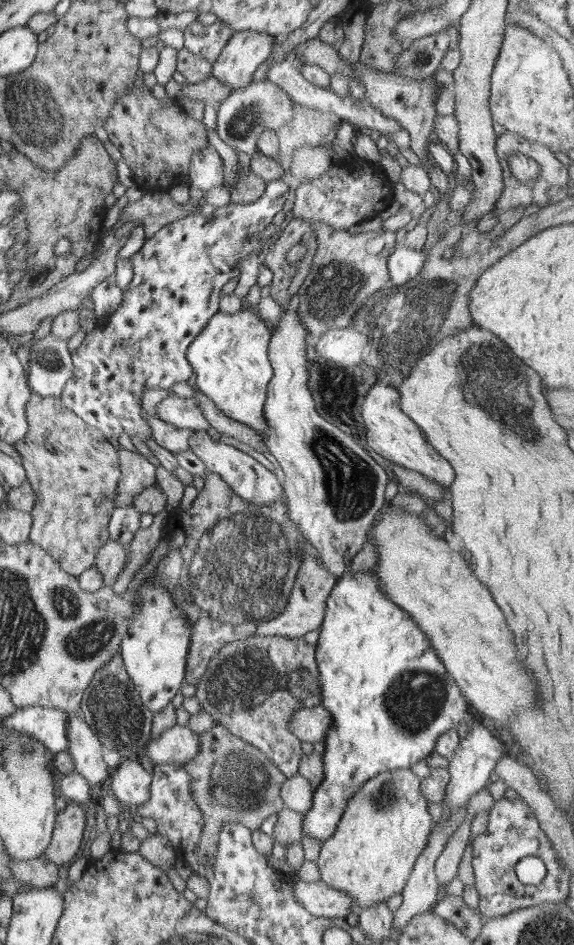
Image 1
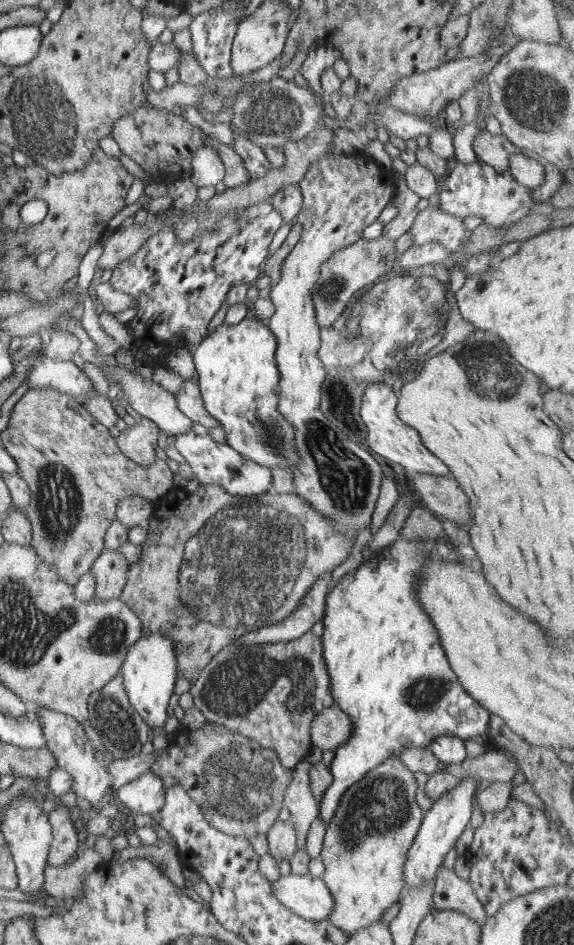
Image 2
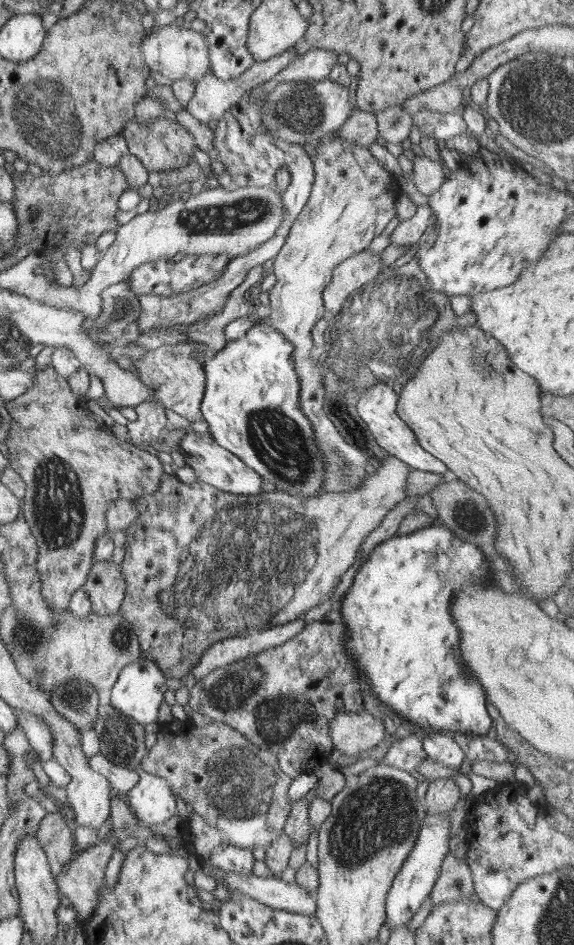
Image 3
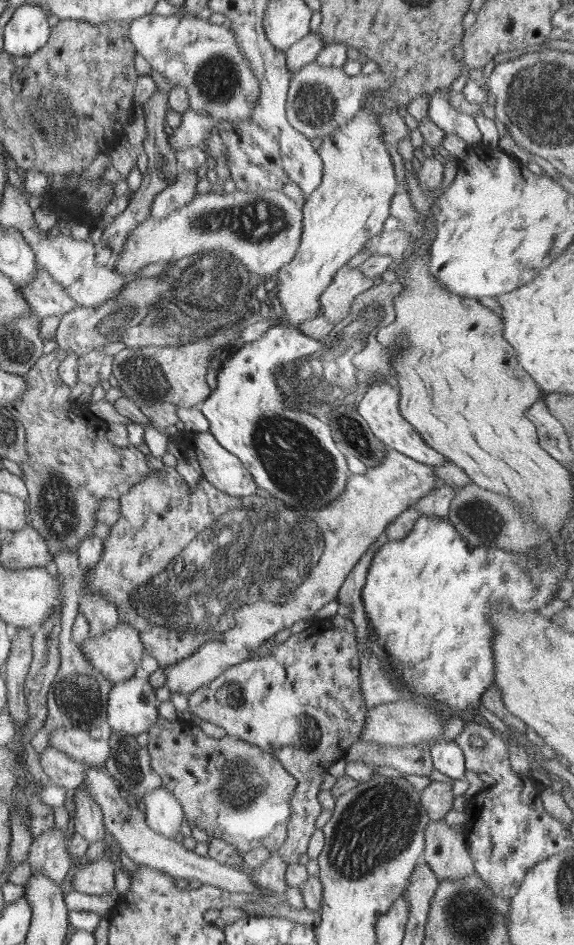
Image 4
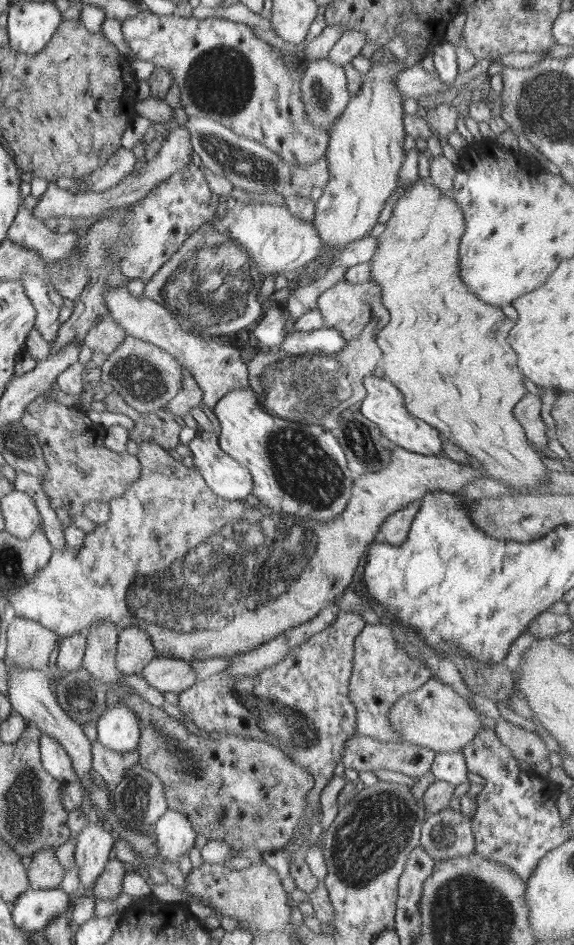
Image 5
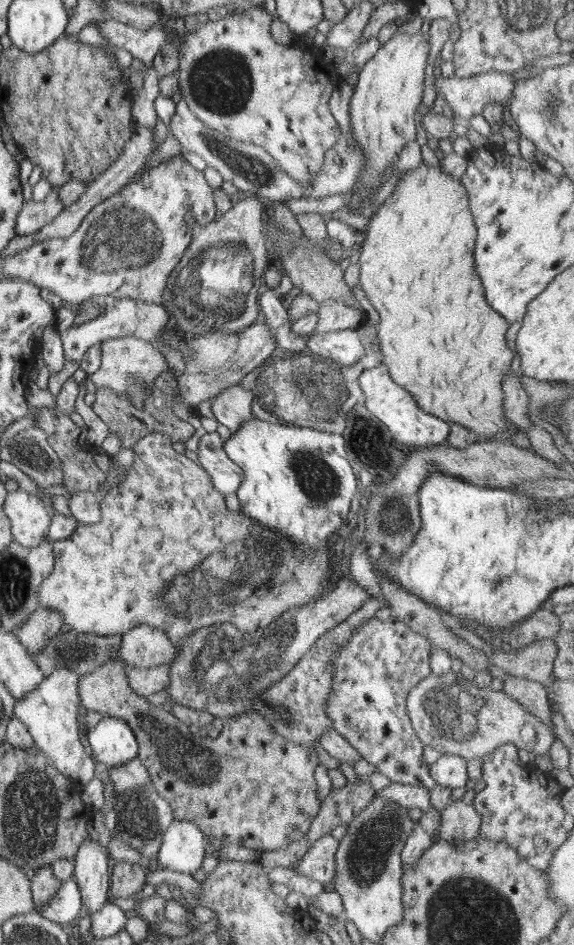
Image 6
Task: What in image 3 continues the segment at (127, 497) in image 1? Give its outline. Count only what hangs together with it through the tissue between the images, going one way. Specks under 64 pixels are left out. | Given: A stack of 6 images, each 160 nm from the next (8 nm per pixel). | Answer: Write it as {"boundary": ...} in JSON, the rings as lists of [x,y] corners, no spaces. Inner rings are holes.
{"boundary":[[[159,401],[141,402],[134,409],[137,412],[137,418],[127,423],[129,437],[126,442],[148,445],[170,428],[164,411],[165,406]]]}

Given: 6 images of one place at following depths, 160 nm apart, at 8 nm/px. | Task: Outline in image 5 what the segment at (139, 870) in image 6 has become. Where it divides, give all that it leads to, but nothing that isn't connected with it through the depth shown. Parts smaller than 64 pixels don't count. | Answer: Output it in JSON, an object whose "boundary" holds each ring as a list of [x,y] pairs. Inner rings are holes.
{"boundary":[[[111,857],[104,867],[102,874],[95,880],[92,892],[96,899],[114,900],[122,890],[122,881],[131,867],[125,862],[119,861],[115,857]]]}

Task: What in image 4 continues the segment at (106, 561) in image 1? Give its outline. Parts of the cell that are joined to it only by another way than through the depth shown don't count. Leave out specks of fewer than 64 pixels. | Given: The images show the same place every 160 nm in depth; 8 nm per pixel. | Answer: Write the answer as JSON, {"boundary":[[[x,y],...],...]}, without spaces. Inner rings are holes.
{"boundary":[[[87,584],[86,589],[84,589],[84,595],[79,601],[79,612],[86,616],[86,619],[88,620],[90,636],[96,637],[98,635],[104,635],[106,631],[113,630],[116,625],[119,624],[119,617],[116,605],[112,604],[107,598],[105,598],[103,594],[101,594],[101,592],[91,592],[91,590],[87,590]]]}

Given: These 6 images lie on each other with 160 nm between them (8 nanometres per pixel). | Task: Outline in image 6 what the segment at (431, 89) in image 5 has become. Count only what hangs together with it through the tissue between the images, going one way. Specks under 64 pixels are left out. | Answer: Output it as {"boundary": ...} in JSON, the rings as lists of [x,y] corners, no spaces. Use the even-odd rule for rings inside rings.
{"boundary":[[[489,71],[474,77],[443,78],[439,76],[434,80],[437,95],[442,95],[446,103],[450,105],[453,112],[454,123],[461,126],[470,127],[469,119],[481,114],[483,106],[488,103],[502,102],[509,104],[514,92],[516,80],[514,76],[506,71]]]}

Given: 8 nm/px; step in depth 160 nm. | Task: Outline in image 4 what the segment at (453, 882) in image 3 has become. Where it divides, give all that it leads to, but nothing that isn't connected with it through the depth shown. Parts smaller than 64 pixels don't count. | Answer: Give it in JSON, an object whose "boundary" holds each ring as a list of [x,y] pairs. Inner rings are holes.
{"boundary":[[[443,820],[429,821],[425,827],[425,849],[421,860],[432,867],[440,881],[466,878],[475,873],[465,828],[455,828]]]}

